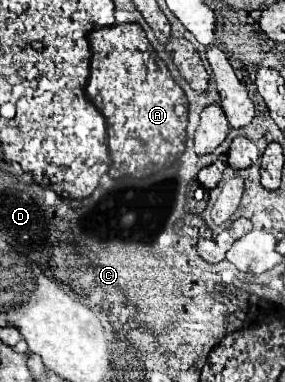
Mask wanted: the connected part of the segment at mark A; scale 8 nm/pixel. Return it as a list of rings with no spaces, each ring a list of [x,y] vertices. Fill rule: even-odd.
[[[114,24],[106,28],[96,28],[88,34],[88,42],[92,48],[92,62],[90,62],[92,68],[86,84],[86,96],[106,118],[108,142],[110,142],[108,176],[146,178],[162,168],[170,168],[170,164],[184,152],[184,144],[186,144],[188,104],[182,88],[174,82],[166,64],[158,58],[156,50],[146,40],[146,34],[138,24],[120,24],[120,26]]]

